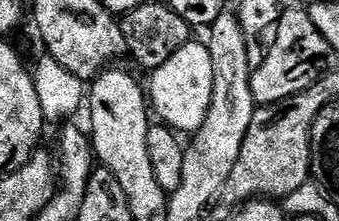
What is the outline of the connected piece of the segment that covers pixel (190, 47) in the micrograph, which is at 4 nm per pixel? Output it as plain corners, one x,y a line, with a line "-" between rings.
189,42
151,73
150,108
156,112
167,127
177,133
195,134
206,122
206,114
210,110
210,98
214,90
214,65
210,62
210,50
207,43

